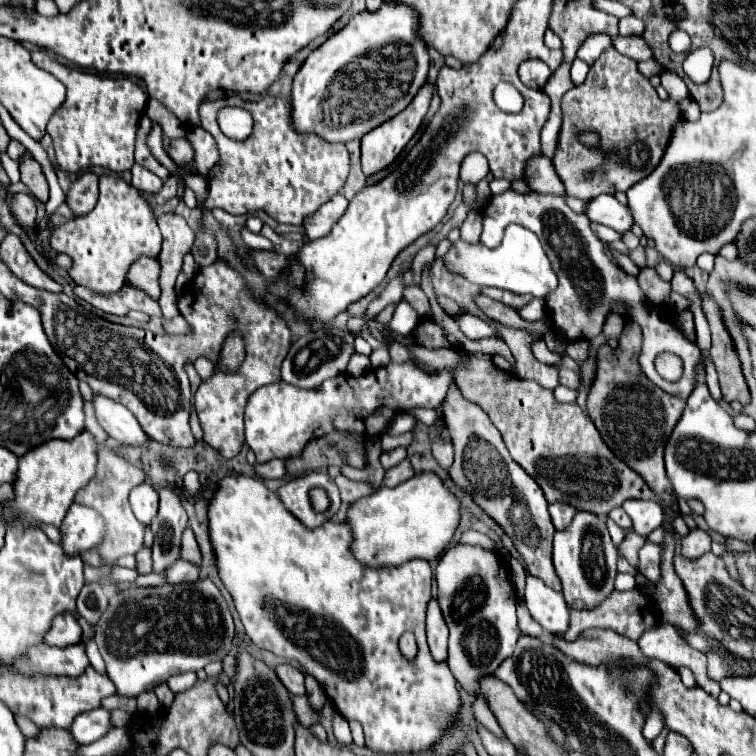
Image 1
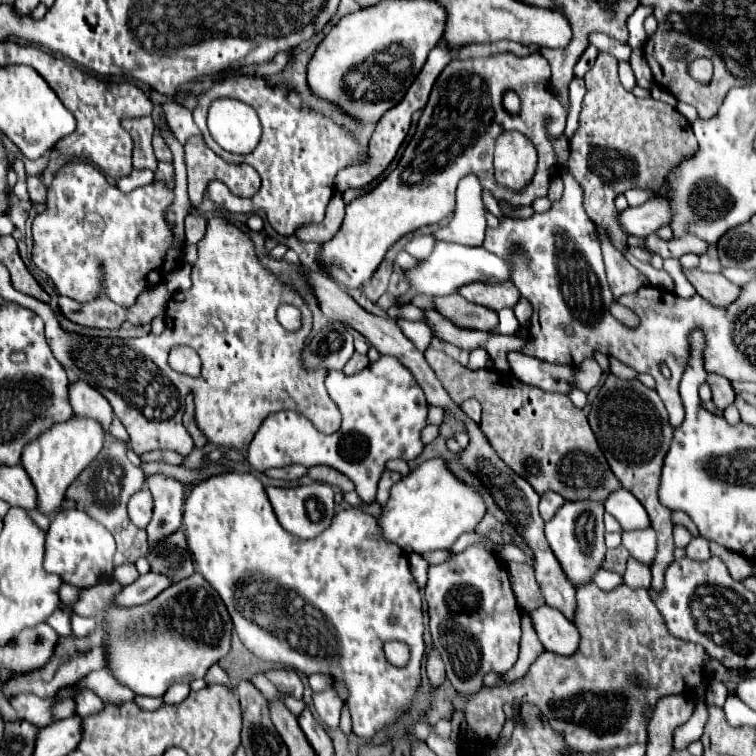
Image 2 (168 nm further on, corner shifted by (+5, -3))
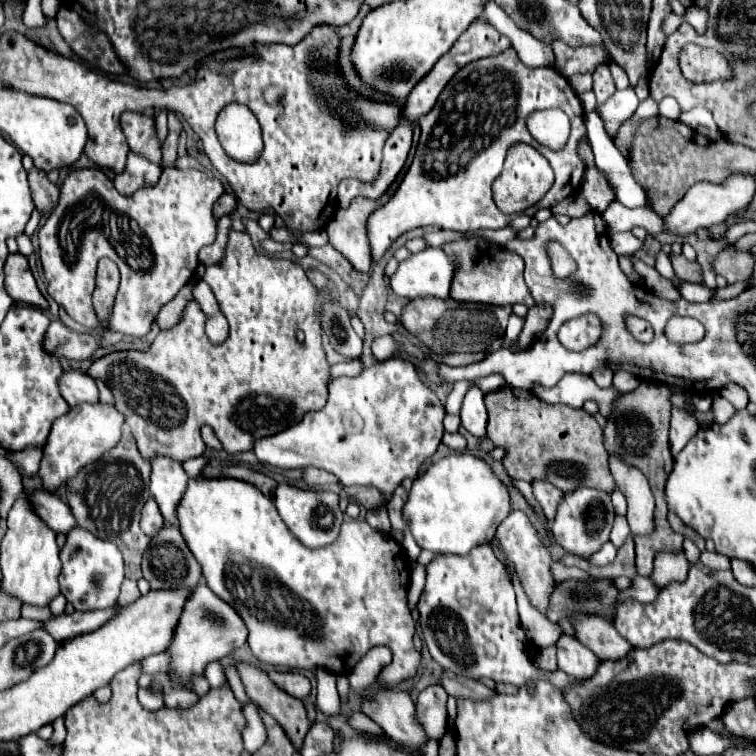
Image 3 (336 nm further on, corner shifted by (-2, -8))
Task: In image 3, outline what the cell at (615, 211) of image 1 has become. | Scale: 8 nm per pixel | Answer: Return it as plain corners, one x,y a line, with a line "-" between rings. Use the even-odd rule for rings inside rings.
735,174
731,178
727,178
721,184
695,184
695,188
691,188
683,200
679,200
679,204
675,204
675,208
671,208
671,212
667,216
663,216
665,222
665,234
669,236
687,236
691,232
695,232
701,226
715,226
721,224
729,214
739,212
741,208
745,208
751,198
755,194
755,182
753,176
743,176
743,174

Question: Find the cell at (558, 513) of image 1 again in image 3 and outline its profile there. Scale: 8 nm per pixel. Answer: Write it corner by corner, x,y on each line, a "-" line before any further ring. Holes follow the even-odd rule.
535,480
533,482
533,494
539,500
539,504
543,506
543,512
547,516
547,520
555,520
555,512
559,506
559,500
563,498
563,492
559,492
559,488
553,488
553,484
547,484
543,480

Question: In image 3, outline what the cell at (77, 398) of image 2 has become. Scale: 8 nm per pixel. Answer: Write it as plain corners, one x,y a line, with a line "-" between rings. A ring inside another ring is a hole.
79,370
65,372
59,380
59,388
61,388
61,396
67,400
67,404
71,408
75,408
79,404
85,404
85,402
89,402
89,404
99,402
97,384
85,372
79,372

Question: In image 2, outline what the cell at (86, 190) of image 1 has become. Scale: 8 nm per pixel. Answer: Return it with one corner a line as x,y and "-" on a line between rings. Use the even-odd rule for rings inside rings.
28,175
26,181
28,181
28,193
32,203
46,203
46,185
42,183
42,179

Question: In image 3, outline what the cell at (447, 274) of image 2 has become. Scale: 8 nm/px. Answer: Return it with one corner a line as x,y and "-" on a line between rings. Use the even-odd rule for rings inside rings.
427,248
399,264
397,272
389,278
391,288
395,294
411,300
425,296
449,300
455,266
457,260
441,248

